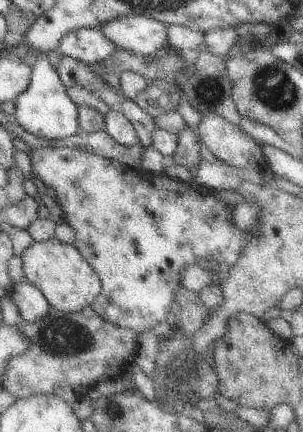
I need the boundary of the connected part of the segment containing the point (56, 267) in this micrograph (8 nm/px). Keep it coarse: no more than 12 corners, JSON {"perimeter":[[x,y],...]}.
{"perimeter":[[56,236],[21,255],[28,282],[52,308],[78,313],[101,279]]}

